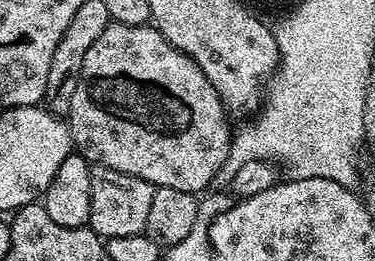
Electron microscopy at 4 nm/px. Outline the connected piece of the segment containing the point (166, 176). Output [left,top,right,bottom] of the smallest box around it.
[69,22,233,193]

